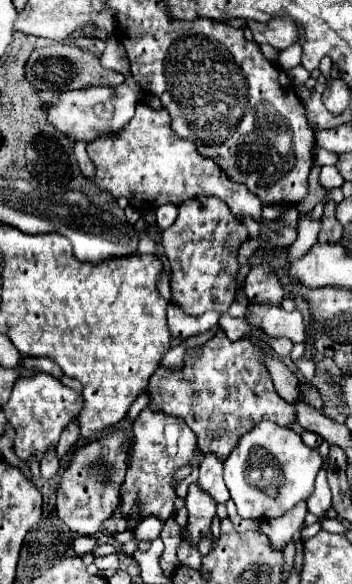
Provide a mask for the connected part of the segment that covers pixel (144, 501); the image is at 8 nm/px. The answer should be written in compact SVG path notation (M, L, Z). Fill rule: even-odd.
M145 407L139 417L133 421L133 439L129 449L129 467L125 481L119 491L119 505L121 505L121 517L125 521L131 519L131 509L141 507L139 515L141 519L157 517L159 521L167 521L173 513L173 501L175 501L175 487L171 485L173 473L181 467L199 467L199 447L195 433L187 427L183 419L165 415L165 413L153 413L149 407Z

